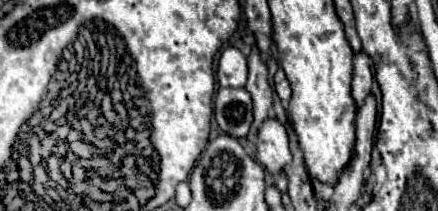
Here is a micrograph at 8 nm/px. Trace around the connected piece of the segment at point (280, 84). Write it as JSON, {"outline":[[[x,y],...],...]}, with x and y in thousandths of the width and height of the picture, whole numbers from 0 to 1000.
{"outline":[[[635,322],[635,341],[630,341],[630,360],[626,360],[626,417],[630,417],[630,445],[635,445],[635,464],[644,474],[644,502],[653,512],[658,502],[658,483],[662,483],[662,398],[658,398],[658,379],[653,379],[653,351],[648,351],[648,332],[644,322]]]}

